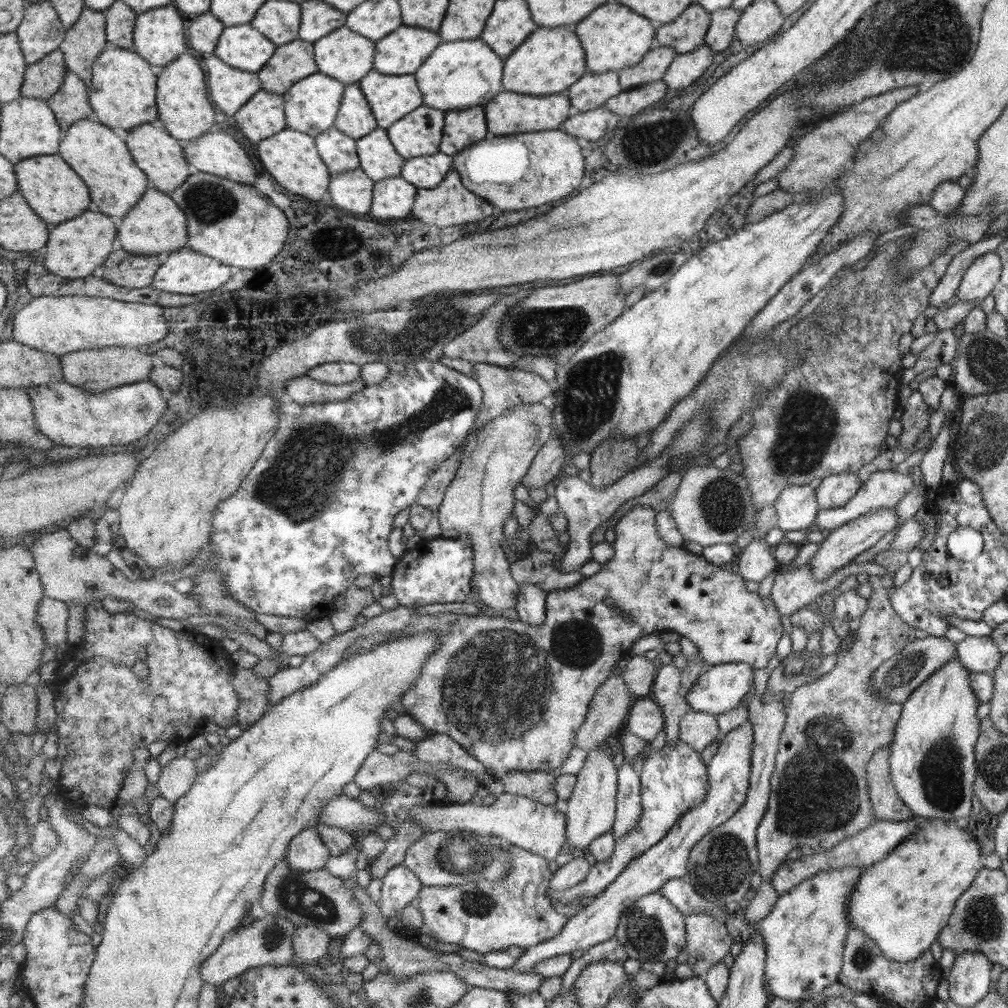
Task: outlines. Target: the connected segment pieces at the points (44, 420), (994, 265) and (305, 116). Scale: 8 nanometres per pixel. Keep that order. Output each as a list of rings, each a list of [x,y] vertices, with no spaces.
[[[70,381],[27,387],[43,434],[66,447],[105,448],[143,439],[168,410],[168,399],[154,381],[142,381],[105,391],[84,389]]]
[[[994,251],[984,253],[965,270],[954,301],[962,301],[968,306],[977,304],[994,290],[1001,272],[1002,262],[998,254]]]
[[[318,71],[312,77],[302,80],[288,91],[284,98],[287,101],[288,128],[298,129],[318,138],[337,123],[340,109],[347,91],[347,85],[332,76]]]

